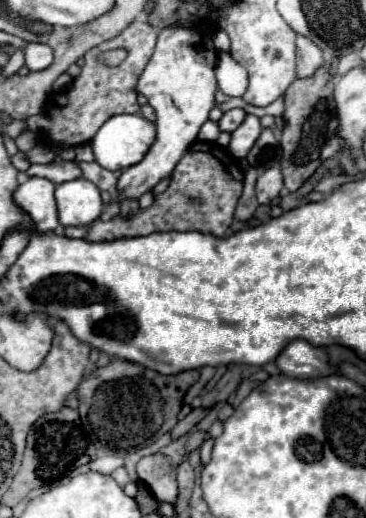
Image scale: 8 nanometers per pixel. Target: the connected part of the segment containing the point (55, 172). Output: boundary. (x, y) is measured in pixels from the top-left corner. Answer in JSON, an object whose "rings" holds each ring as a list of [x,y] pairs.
{"rings":[[[61,158],[53,160],[51,164],[31,164],[29,170],[25,172],[27,176],[39,176],[39,178],[47,178],[53,184],[63,184],[67,180],[75,180],[81,176],[81,170],[75,162],[65,162]]]}

